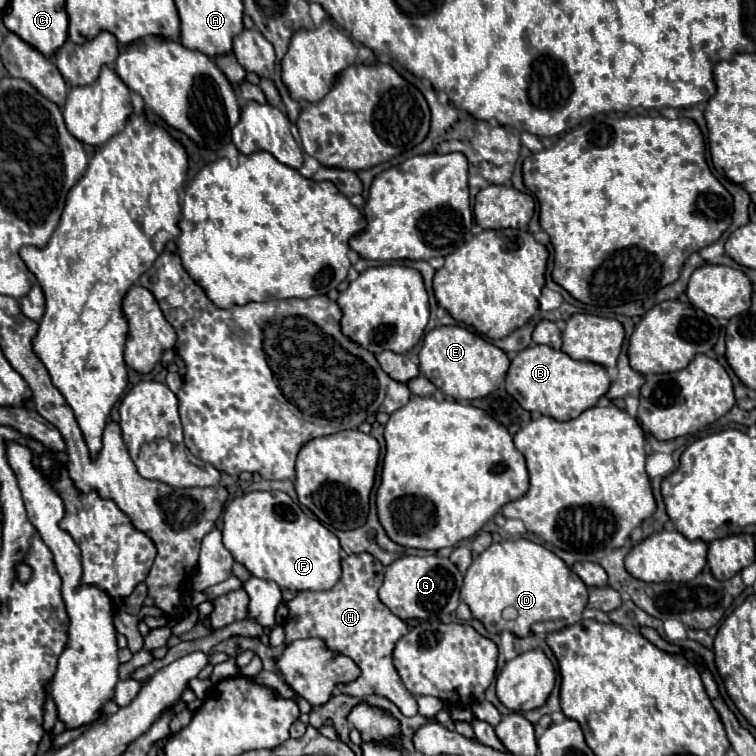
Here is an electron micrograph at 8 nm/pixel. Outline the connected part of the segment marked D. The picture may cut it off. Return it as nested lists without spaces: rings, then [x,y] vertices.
[[[515,539],[489,545],[471,563],[461,587],[461,599],[489,633],[515,631],[515,635],[525,637],[529,633],[559,631],[581,621],[587,605],[587,585],[543,545]]]

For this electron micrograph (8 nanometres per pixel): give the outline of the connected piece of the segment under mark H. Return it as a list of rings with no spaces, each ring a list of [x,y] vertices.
[[[357,553],[341,559],[341,569],[341,579],[329,591],[299,591],[291,601],[285,601],[289,609],[289,617],[283,621],[285,647],[297,639],[323,639],[329,651],[353,659],[353,663],[361,669],[357,679],[337,683],[341,693],[351,697],[387,697],[401,709],[403,715],[411,717],[417,713],[417,701],[403,687],[391,657],[395,643],[407,633],[407,625],[393,615],[377,595],[383,583],[383,565],[369,553]]]

